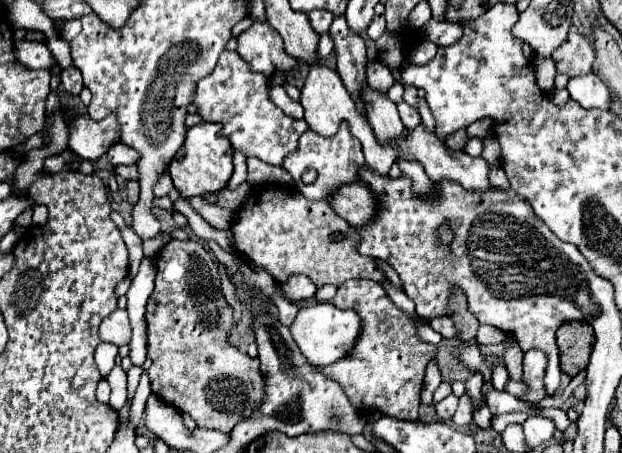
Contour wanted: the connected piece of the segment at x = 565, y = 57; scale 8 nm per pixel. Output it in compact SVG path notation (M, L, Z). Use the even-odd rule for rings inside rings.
M569 33L567 41L553 51L551 59L555 61L557 75L565 73L569 79L581 77L591 71L593 65L593 47L579 33Z

